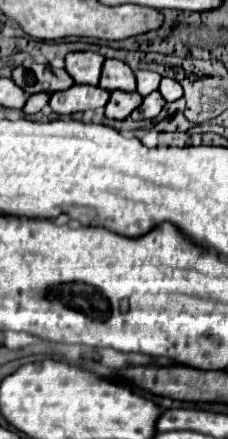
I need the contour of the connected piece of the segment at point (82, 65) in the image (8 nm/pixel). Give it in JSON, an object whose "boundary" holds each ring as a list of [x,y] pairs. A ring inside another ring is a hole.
{"boundary":[[[92,51],[66,55],[66,71],[76,83],[98,85],[102,63],[104,63],[104,57],[98,53],[92,53]]]}

